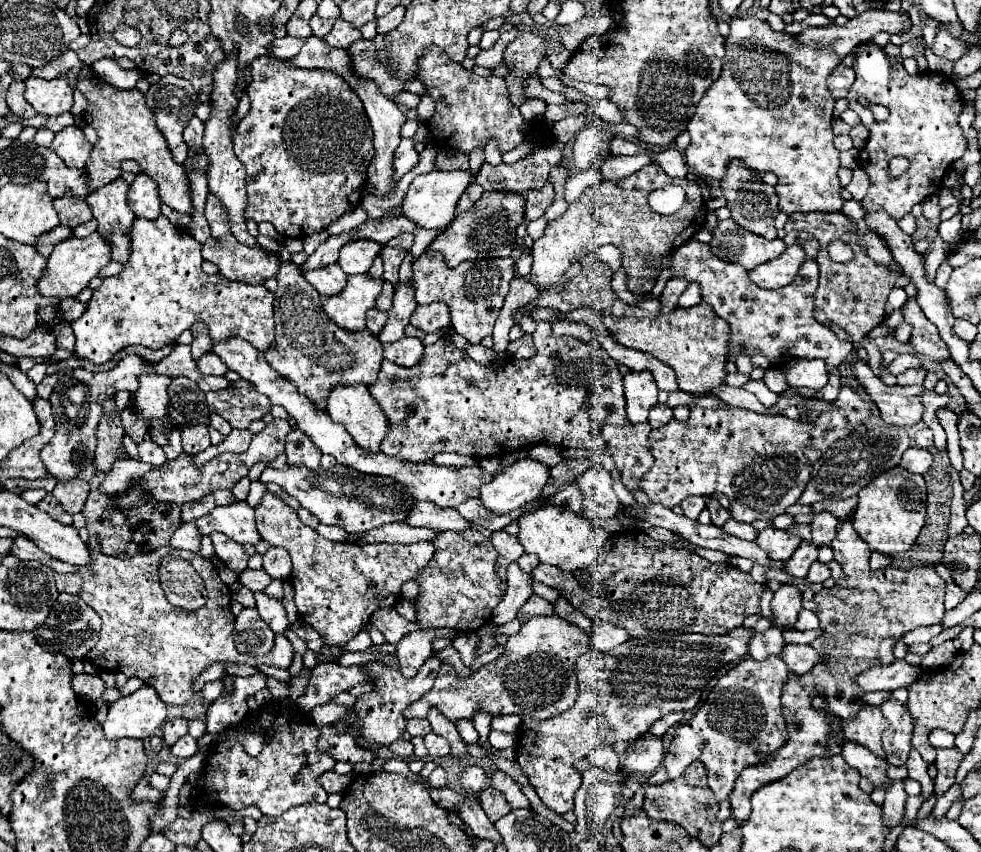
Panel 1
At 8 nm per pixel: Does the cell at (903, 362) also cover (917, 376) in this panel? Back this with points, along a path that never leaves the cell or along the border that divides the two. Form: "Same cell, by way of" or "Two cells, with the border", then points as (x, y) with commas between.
Two cells, with the border (897, 375), (902, 374), (903, 372), (910, 370), (911, 368), (919, 369), (923, 367)

